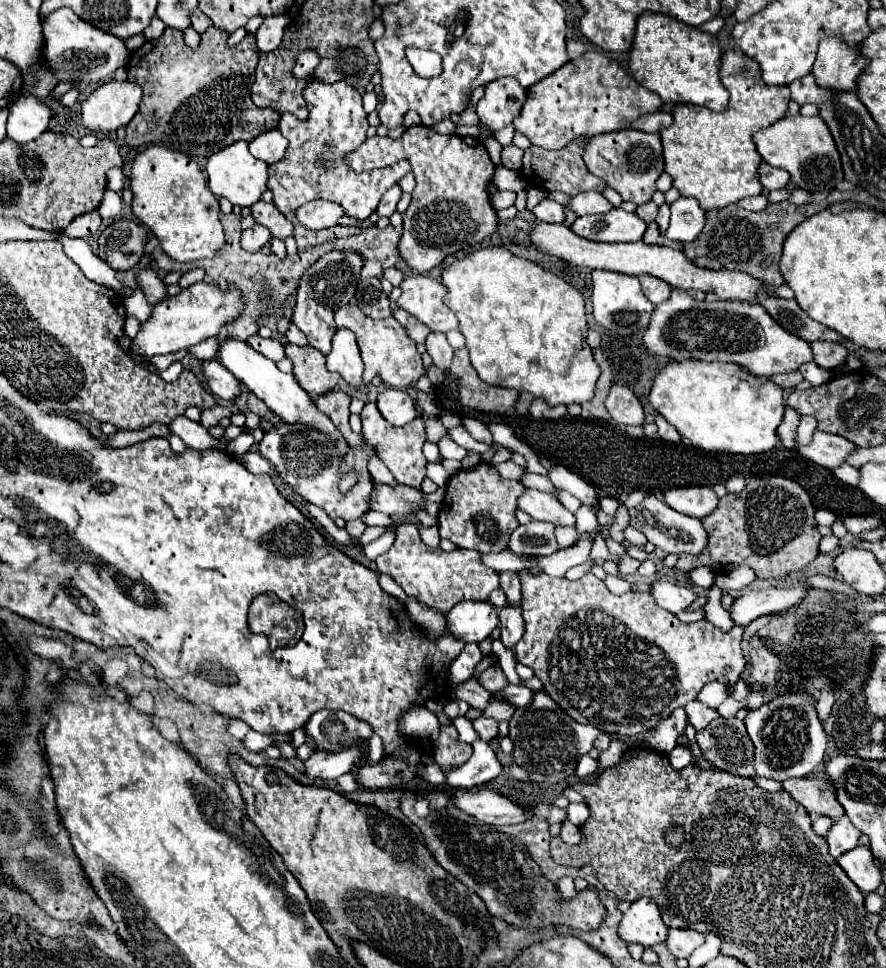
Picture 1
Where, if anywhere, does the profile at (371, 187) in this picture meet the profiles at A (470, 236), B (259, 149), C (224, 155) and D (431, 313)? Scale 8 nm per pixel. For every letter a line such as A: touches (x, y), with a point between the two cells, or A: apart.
A: touches (372, 169)
B: touches (286, 147)
C: touches (268, 177)
D: apart

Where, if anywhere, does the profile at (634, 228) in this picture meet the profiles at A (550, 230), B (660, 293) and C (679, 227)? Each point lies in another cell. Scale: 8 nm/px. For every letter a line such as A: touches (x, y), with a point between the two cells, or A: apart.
A: touches (601, 241)
B: apart
C: apart

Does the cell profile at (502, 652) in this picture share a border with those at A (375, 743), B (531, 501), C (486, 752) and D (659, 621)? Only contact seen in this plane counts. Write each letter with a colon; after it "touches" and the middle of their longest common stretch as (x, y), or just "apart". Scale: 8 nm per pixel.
A: apart
B: apart
C: apart
D: touches (514, 655)

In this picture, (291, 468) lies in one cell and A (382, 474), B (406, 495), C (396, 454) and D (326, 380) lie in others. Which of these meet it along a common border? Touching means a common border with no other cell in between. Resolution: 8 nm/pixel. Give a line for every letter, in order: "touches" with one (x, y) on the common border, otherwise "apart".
A: touches (368, 468)
B: touches (369, 495)
C: touches (371, 444)
D: apart

